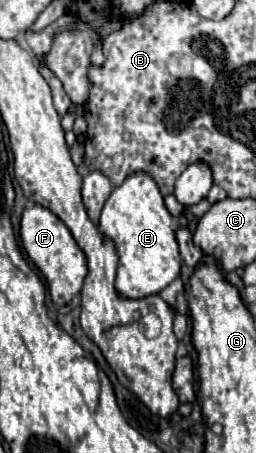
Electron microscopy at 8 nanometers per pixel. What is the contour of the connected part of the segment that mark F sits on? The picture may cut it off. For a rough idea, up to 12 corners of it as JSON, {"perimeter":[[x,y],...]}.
{"perimeter":[[34,204],[20,238],[52,302],[70,304],[88,262],[66,224]]}

